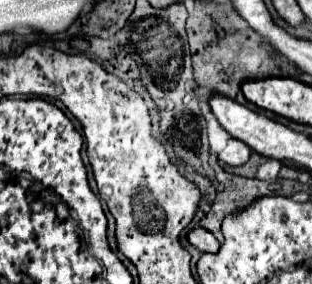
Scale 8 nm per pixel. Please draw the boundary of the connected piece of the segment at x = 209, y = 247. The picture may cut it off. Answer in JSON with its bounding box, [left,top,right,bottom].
[188,226,220,252]

